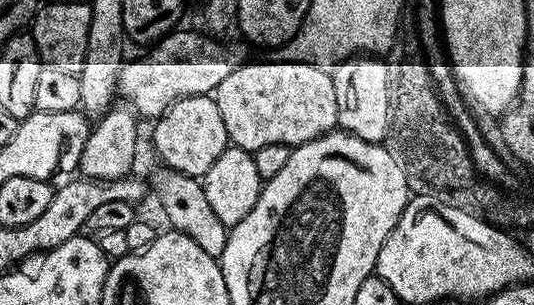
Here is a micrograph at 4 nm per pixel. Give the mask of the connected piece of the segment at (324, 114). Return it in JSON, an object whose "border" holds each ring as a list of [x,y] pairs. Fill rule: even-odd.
{"border":[[[255,61],[252,65],[236,64],[234,71],[227,75],[214,89],[213,96],[221,120],[225,122],[228,142],[234,148],[254,151],[269,147],[269,143],[282,145],[304,145],[321,135],[332,132],[338,126],[337,91],[333,91],[333,79],[326,68],[310,65],[304,61]]]}

